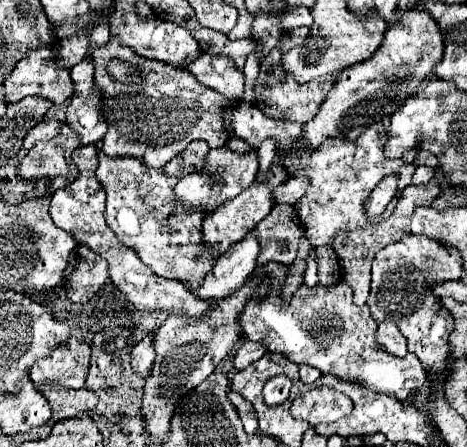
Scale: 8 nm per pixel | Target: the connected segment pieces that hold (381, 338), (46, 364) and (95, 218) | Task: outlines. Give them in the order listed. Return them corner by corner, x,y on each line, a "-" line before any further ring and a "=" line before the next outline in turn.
382,321
382,323
378,323
376,341
378,341
378,345
380,345
386,353
390,353
390,355
402,357
402,355
408,353
404,335
396,329
396,325
392,325
392,321
=
68,337
50,355
38,359
30,369
30,379
34,383
56,381
72,389
84,387
90,363
90,347
76,337
=
96,145
78,147
72,153
72,161
76,163
80,175
70,185
66,185
64,189
58,189
52,195
52,203
50,203
52,221
60,229
72,233
80,245
84,243
86,247
90,247
92,251
96,251
100,257
104,257
108,261
112,283
128,297
128,301
134,303
136,309
140,309
140,311
166,311
170,315
172,313
188,313
190,317
198,317
204,309
208,309
206,301
198,299
194,293
184,289
184,285
180,285
178,281
156,277
156,273
152,273
152,269
148,269
140,261
136,251
122,245
118,241
118,237
108,229
108,225
104,221
104,189
96,181
96,175
94,175
96,165
98,165

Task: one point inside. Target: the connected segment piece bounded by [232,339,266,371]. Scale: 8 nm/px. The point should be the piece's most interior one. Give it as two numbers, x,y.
249,352

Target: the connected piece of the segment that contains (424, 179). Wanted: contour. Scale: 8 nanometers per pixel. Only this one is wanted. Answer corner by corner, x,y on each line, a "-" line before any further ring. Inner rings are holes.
420,165
420,167
416,169
416,173
414,173
412,183
414,183
414,185
422,185
422,183
428,183
432,177
434,177
434,169
430,169
430,167
426,167
426,165

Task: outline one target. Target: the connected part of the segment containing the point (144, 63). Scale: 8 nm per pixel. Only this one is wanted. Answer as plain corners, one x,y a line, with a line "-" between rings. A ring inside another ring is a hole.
114,37
108,45
95,49
92,56
96,89
104,89
104,97
108,95
102,107
108,123
108,133
102,141
106,155
140,157
148,167
164,167
194,139
204,139
210,147
224,147
228,143
232,129
226,121
236,103
214,89
204,87
188,69
138,57
128,47
122,47
-
112,59
128,59
128,63
134,65
144,79
140,83
116,81
106,69

